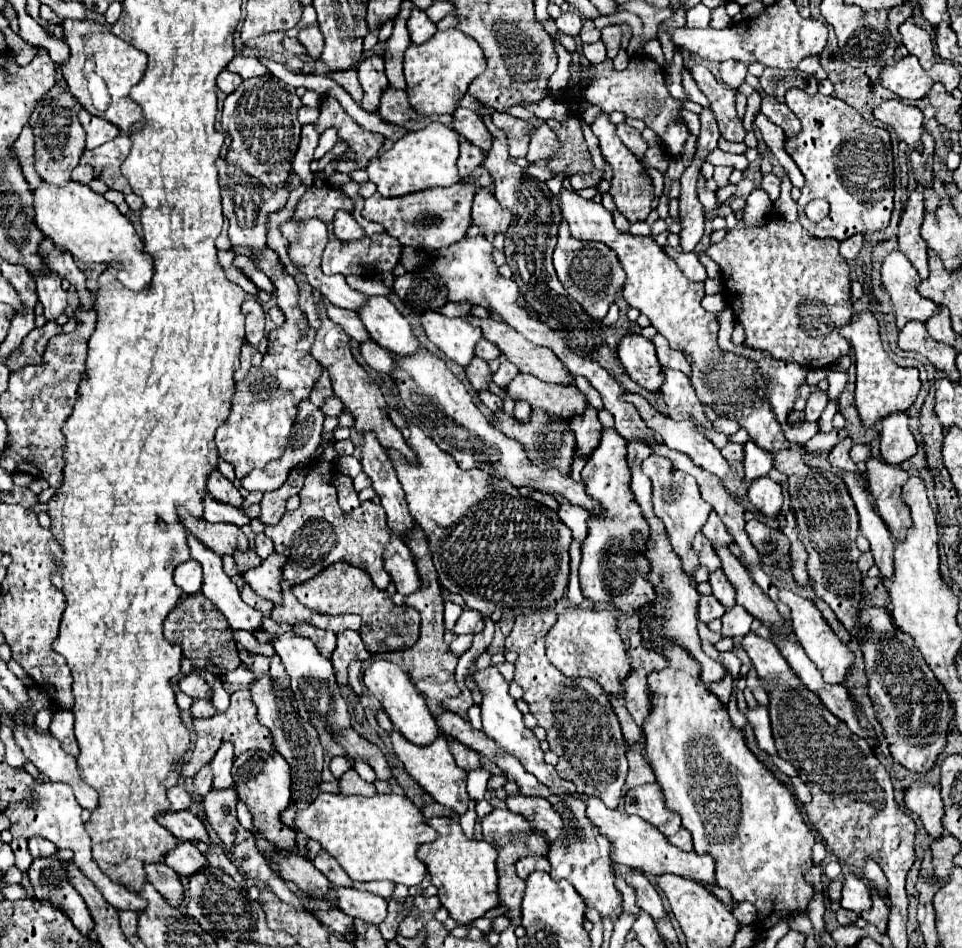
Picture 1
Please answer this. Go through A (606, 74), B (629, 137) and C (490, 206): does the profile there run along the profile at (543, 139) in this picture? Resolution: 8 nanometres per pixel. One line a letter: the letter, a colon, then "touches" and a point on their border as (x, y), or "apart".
A: apart
B: apart
C: apart

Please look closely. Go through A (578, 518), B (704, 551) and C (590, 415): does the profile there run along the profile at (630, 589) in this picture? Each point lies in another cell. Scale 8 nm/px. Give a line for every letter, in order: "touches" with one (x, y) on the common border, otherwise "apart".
A: touches (587, 528)
B: apart
C: touches (597, 442)

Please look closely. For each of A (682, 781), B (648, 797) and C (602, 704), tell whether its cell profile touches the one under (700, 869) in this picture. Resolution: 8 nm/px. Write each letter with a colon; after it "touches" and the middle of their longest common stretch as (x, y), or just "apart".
A: touches (713, 862)
B: touches (647, 822)
C: touches (598, 799)

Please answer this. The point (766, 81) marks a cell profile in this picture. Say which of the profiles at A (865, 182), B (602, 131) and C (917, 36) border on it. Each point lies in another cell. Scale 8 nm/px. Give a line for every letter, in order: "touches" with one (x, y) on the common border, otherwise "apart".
A: touches (800, 89)
B: apart
C: apart

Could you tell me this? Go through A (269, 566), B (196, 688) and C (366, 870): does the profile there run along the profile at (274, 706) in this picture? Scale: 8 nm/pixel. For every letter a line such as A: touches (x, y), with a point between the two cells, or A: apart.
A: apart
B: apart
C: touches (304, 808)

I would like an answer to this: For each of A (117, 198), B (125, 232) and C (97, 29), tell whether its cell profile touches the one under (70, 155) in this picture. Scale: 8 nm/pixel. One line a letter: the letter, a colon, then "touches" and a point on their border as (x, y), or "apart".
A: apart
B: touches (54, 184)
C: touches (75, 97)

